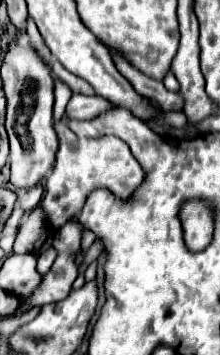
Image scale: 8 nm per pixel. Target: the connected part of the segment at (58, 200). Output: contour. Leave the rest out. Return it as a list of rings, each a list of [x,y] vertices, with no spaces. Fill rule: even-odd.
[[[66,117],[54,125],[60,147],[56,153],[56,167],[54,173],[46,179],[46,191],[42,197],[42,209],[46,213],[46,221],[52,229],[60,229],[72,215],[78,215],[86,195],[98,187],[112,191],[118,197],[128,197],[132,191],[142,183],[144,171],[140,163],[130,153],[128,145],[116,137],[100,137],[100,139],[82,139],[74,135],[68,125]]]

